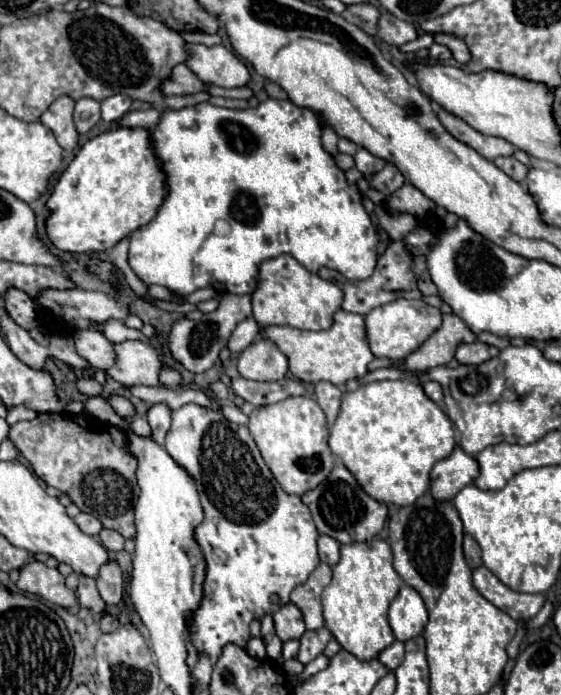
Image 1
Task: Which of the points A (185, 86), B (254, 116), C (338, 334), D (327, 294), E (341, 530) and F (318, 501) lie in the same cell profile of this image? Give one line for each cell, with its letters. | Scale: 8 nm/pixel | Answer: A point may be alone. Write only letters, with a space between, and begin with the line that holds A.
A
B
C
D
E F

